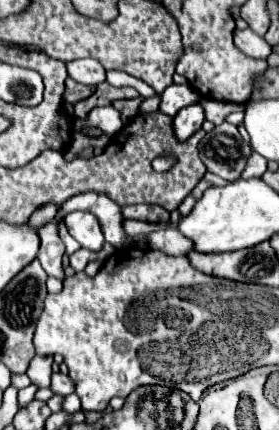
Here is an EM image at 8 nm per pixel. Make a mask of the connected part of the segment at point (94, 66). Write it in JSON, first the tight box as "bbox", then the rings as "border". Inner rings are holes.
{"bbox":[68,59,106,85],"border":[[[76,59],[68,63],[68,75],[84,85],[98,85],[106,81],[104,67],[96,59]]]}

